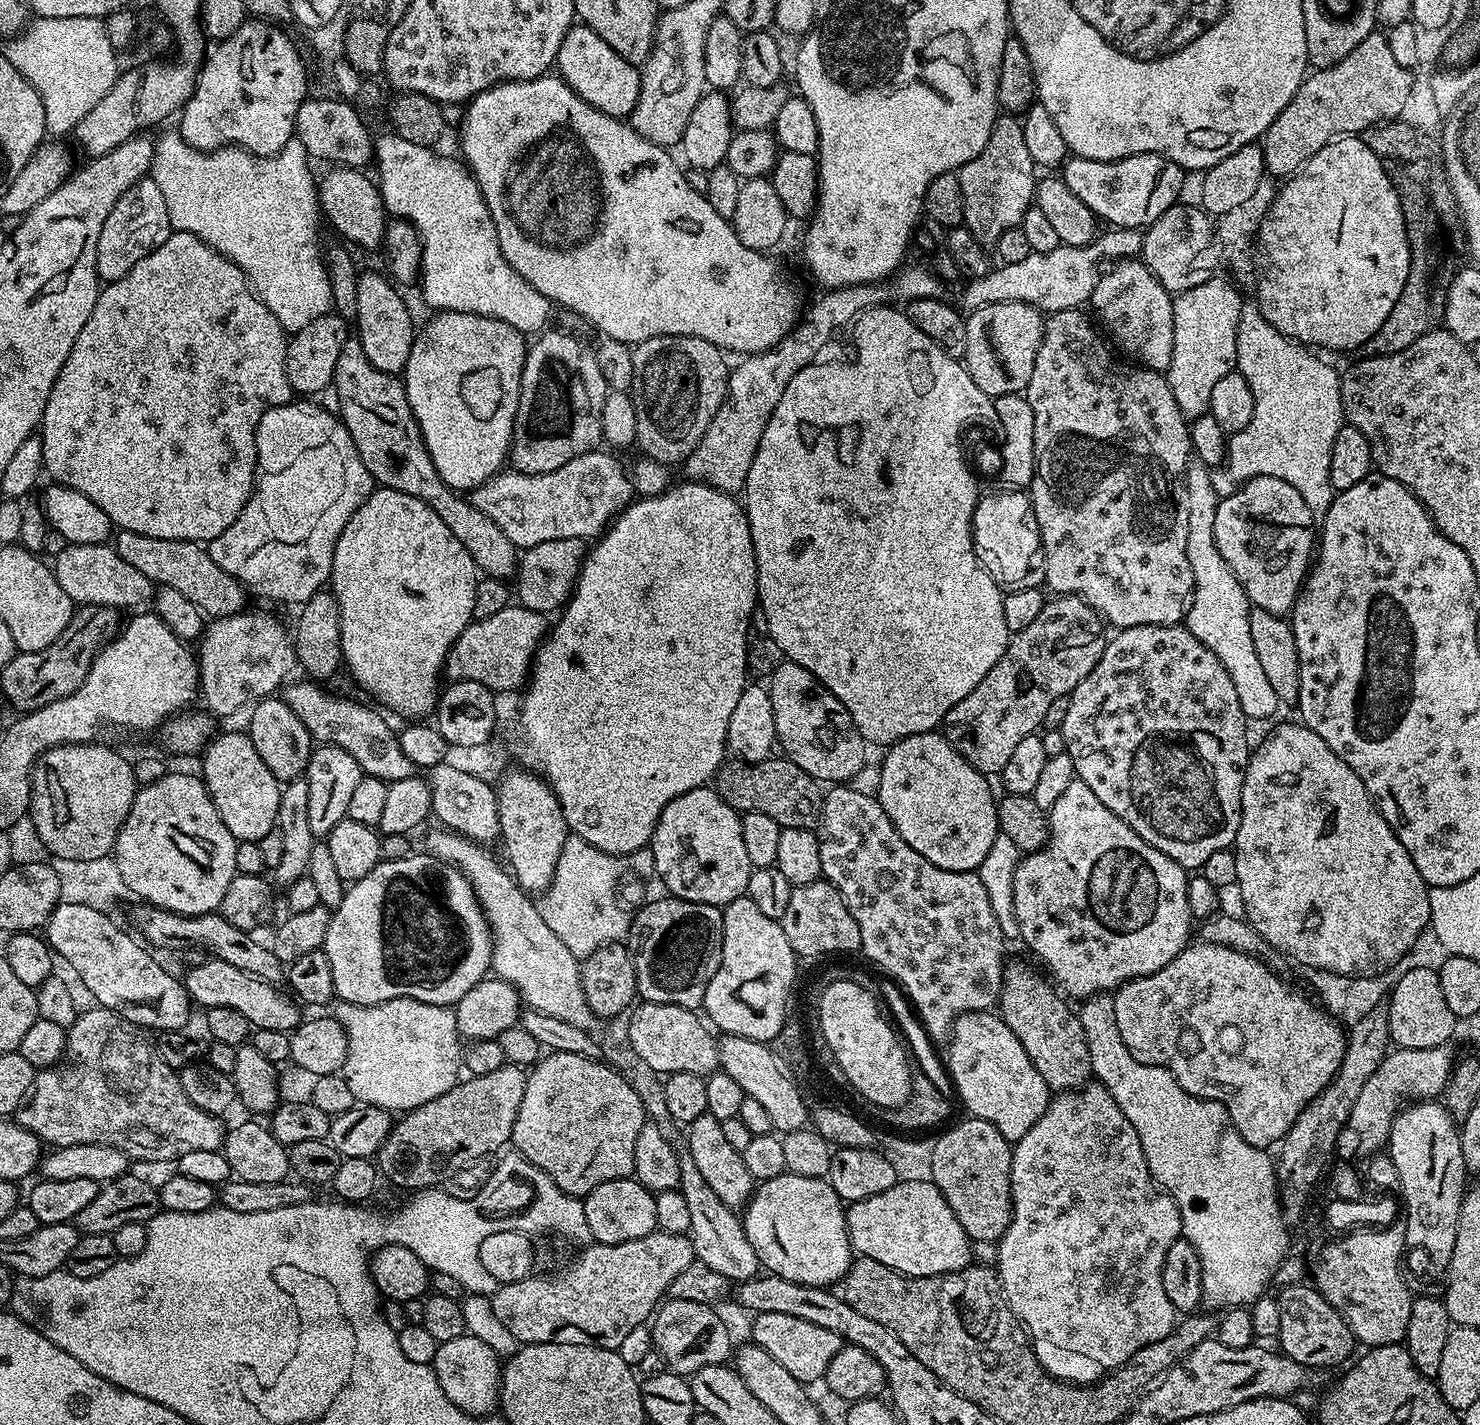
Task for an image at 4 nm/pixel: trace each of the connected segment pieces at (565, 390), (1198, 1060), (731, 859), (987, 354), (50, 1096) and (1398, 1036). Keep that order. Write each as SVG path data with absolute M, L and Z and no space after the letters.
M544 330L531 341L520 379L510 464L522 474L546 474L566 466L570 458L601 447L602 410L610 391L596 352L568 332Z
M1192 942L1182 950L1182 954L1178 954L1178 958L1174 958L1174 962L1166 962L1166 966L1162 966L1162 970L1154 970L1154 974L1126 982L1115 989L1112 996L1114 1022L1118 1026L1118 1034L1122 1034L1122 1042L1134 1059L1150 1066L1167 1068L1168 1073L1178 1082L1178 1086L1182 1086L1182 1090L1186 1090L1191 1096L1200 1100L1217 1100L1223 1106L1231 1127L1235 1128L1238 1134L1242 1134L1242 1138L1250 1142L1250 1146L1265 1150L1271 1149L1272 1143L1275 1145L1283 1141L1284 1135L1292 1129L1302 1110L1318 1098L1340 1073L1346 1043L1345 1029L1315 999L1307 1000L1302 993L1292 992L1291 986L1272 971L1269 965L1256 956L1247 956L1233 948L1217 944Z
M715 787L695 788L670 802L656 823L651 850L655 875L671 895L723 906L745 895L753 866L742 843L741 813L729 806Z
M998 301L969 311L964 321L966 350L962 363L968 369L970 378L974 378L974 386L993 398L1002 394L1023 393L1030 382L1030 374L1034 374L1034 358L1038 358L1038 346L1044 337L1045 319L1045 313L1026 302Z
M93 1006L89 1012L82 1012L67 1029L66 1039L64 1042L64 1055L62 1063L59 1067L50 1067L36 1073L36 1079L32 1081L32 1090L28 1093L23 1104L16 1109L14 1119L26 1130L30 1130L39 1137L39 1139L48 1146L57 1148L65 1148L66 1146L74 1146L75 1144L105 1144L106 1146L114 1146L118 1150L122 1150L133 1161L149 1160L178 1161L182 1158L182 1154L190 1154L193 1150L214 1150L221 1151L224 1147L224 1138L226 1135L225 1121L218 1116L206 1114L206 1110L198 1110L198 1106L194 1106L194 1102L190 1102L190 1098L186 1098L186 1094L182 1090L182 1082L178 1075L177 1069L171 1068L160 1057L159 1047L155 1043L152 1044L147 1040L145 1033L136 1024L130 1023L126 1017L118 1012L111 1012L109 1008Z
M1409 967L1386 1000L1391 1043L1399 1048L1438 1047L1448 1044L1456 1032L1458 1018L1446 1006L1436 968Z

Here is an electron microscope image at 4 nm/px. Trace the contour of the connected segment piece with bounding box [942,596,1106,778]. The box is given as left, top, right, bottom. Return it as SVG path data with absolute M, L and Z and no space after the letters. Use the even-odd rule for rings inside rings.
M1056 596L1049 599L1042 606L1042 614L1026 626L1026 630L1015 633L1008 641L1008 649L994 662L994 670L946 714L942 725L942 735L948 739L970 762L985 776L992 778L994 774L1003 773L1006 762L1010 762L1010 757L1014 754L1018 742L1022 738L1033 735L1044 723L1046 710L1050 710L1050 702L1055 702L1057 698L1071 696L1072 691L1094 670L1098 658L1102 658L1106 635L1104 636L1105 621L1097 614L1089 604L1077 596Z

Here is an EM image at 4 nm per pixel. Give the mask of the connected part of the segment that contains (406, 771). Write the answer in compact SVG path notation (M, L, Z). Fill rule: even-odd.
M303 678L297 684L289 683L283 689L282 699L284 703L298 714L298 718L306 726L306 730L312 736L313 741L320 744L333 744L348 754L353 755L358 762L361 773L365 776L373 776L385 782L401 780L413 775L414 766L406 754L402 754L400 737L397 729L391 728L384 721L385 713L375 707L367 708L356 700L343 700L340 696L331 696L327 687ZM288 688L288 689L287 689ZM380 711L380 712L375 712Z

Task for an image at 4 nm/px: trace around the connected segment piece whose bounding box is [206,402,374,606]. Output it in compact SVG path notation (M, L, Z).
M289 402L266 410L266 414L262 414L262 418L256 427L256 442L258 448L258 464L261 469L276 468L273 472L268 472L257 479L253 490L252 497L246 502L244 512L238 514L236 521L230 526L226 526L226 530L222 530L222 534L218 534L218 538L207 541L206 547L210 558L214 558L214 562L218 562L218 566L222 570L226 570L226 574L230 574L236 581L243 584L249 593L252 592L256 596L265 596L268 600L277 600L280 604L293 604L299 606L307 602L315 592L321 591L331 581L332 567L334 566L334 546L338 542L338 538L342 534L342 530L346 526L346 522L350 522L350 518L358 510L358 506L362 506L362 502L374 490L374 481L366 466L363 465L362 458L359 457L358 450L355 449L353 438L347 432L339 415L327 412L324 408L315 408L314 405L308 404L312 402L300 402L304 404L296 404L297 402Z

